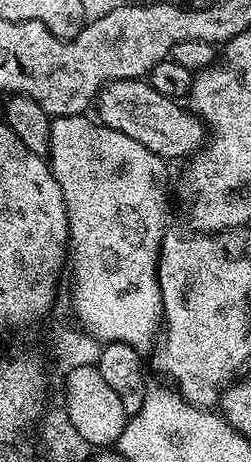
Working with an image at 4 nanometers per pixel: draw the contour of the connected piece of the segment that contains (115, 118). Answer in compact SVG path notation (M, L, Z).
M128 78L109 82L95 99L96 110L96 117L102 125L137 140L166 160L192 157L207 142L205 123L180 101L163 96L146 79Z

